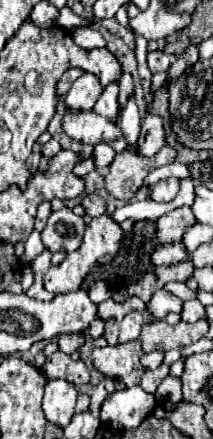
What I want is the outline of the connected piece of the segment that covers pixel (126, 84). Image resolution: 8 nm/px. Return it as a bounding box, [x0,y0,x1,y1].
[118,73,134,107]

